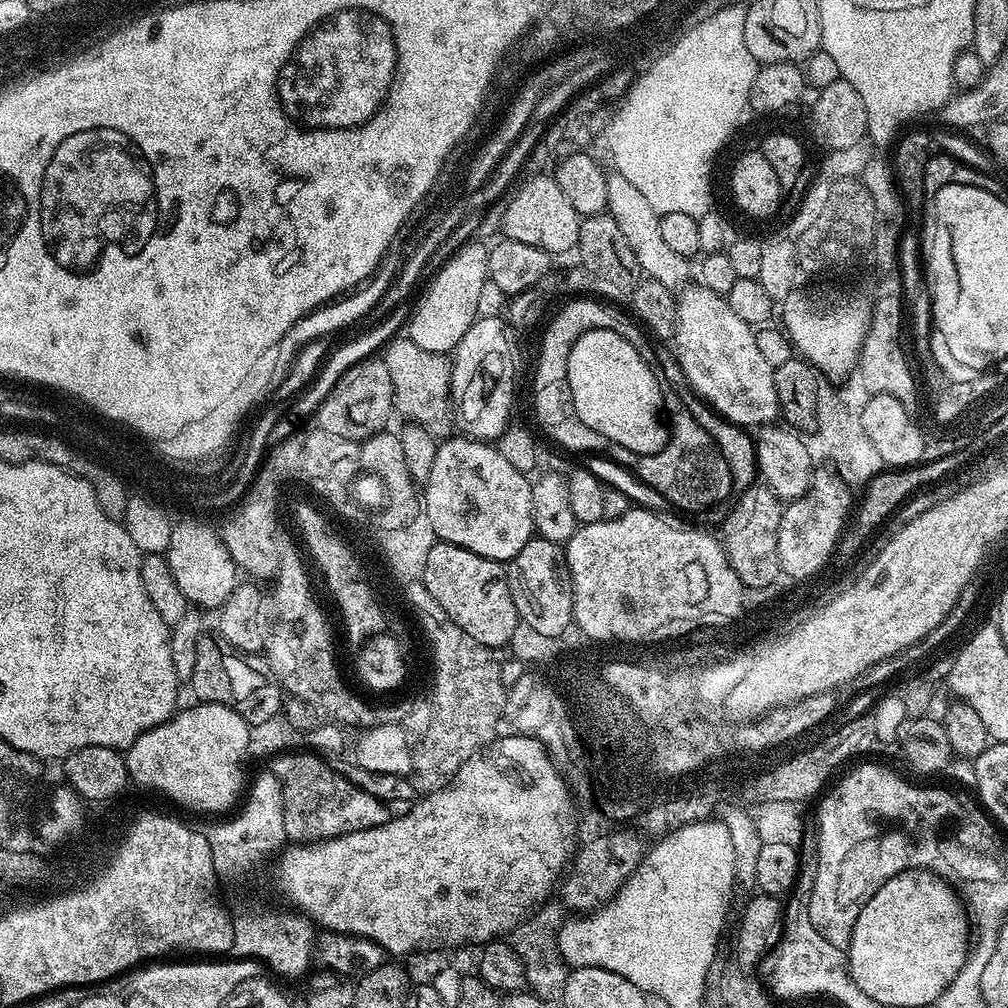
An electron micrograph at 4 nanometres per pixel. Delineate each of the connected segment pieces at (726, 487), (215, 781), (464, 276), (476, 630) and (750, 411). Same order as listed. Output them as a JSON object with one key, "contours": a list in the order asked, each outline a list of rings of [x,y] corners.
{"contours":[[[[684,405],[680,412],[676,412],[676,436],[668,433],[666,446],[662,446],[657,455],[639,457],[634,471],[645,484],[658,490],[658,494],[662,494],[662,498],[666,498],[673,509],[676,507],[684,512],[700,512],[703,508],[712,508],[715,504],[722,503],[730,496],[732,479],[726,466],[726,458],[722,458],[718,446],[714,446],[714,438],[710,438],[710,434],[706,434],[706,430],[702,430],[702,426],[696,420],[680,420],[680,416],[684,416],[687,409]]],[[[199,702],[193,705],[193,708],[181,707],[169,720],[146,730],[146,734],[142,734],[126,749],[124,761],[128,767],[128,778],[133,785],[141,784],[144,788],[153,788],[166,799],[173,800],[192,812],[227,813],[237,807],[246,788],[246,776],[244,780],[244,768],[240,763],[248,752],[253,729],[238,713],[226,706]]],[[[477,242],[478,244],[464,244],[460,249],[457,250],[456,253],[453,254],[452,257],[449,258],[448,261],[445,262],[444,265],[441,266],[440,269],[436,272],[436,277],[433,278],[432,281],[428,284],[428,289],[425,290],[424,293],[420,296],[420,301],[416,304],[416,309],[413,310],[412,316],[410,312],[410,319],[406,324],[406,336],[407,339],[412,340],[414,342],[414,346],[422,346],[422,350],[430,350],[431,352],[442,352],[445,354],[451,353],[453,349],[455,349],[456,344],[458,342],[462,342],[462,334],[466,334],[466,330],[470,330],[470,326],[474,321],[478,318],[478,297],[480,292],[482,291],[482,286],[486,286],[486,282],[488,279],[488,250],[489,245],[484,242]]],[[[437,542],[432,545],[426,569],[428,587],[448,612],[472,633],[475,641],[485,643],[493,650],[500,650],[503,644],[504,647],[511,645],[518,617],[514,598],[510,598],[508,574],[501,561],[482,558],[462,546]]],[[[703,286],[685,287],[676,296],[676,361],[688,380],[688,387],[705,400],[713,410],[720,413],[730,422],[741,425],[749,430],[757,426],[768,426],[772,419],[780,416],[778,390],[774,390],[774,370],[770,362],[758,351],[756,332],[753,325],[742,322],[734,310],[730,310],[727,299],[714,290]]]]}

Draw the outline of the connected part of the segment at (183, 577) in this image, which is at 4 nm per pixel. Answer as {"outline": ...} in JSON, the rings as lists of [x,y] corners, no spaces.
{"outline":[[[184,518],[181,519],[184,520],[181,524],[171,525],[170,544],[166,551],[170,574],[174,574],[174,582],[178,582],[178,590],[186,594],[189,605],[200,610],[219,610],[224,607],[224,603],[230,599],[236,588],[238,567],[227,550],[221,533],[215,532],[208,524],[199,524],[194,519],[196,518]]]}

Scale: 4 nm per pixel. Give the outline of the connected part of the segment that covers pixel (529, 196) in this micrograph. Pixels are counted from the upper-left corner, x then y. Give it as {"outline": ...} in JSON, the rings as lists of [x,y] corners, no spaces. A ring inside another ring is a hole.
{"outline":[[[536,174],[528,180],[516,193],[507,197],[508,205],[502,209],[502,232],[514,242],[526,242],[526,246],[538,246],[543,252],[570,253],[579,242],[579,230],[582,217],[570,206],[566,194],[558,190],[558,182],[548,174]]]}

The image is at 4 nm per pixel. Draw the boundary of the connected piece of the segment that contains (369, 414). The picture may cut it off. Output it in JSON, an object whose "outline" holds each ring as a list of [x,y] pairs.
{"outline":[[[369,358],[359,360],[330,390],[330,394],[314,413],[318,428],[326,435],[336,436],[342,440],[363,442],[368,437],[381,431],[388,420],[388,415],[393,415],[392,383],[390,382],[390,370],[386,370],[386,362],[383,358]]]}

